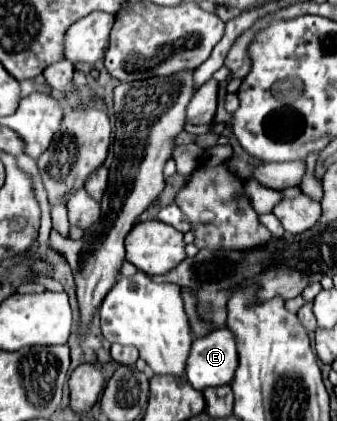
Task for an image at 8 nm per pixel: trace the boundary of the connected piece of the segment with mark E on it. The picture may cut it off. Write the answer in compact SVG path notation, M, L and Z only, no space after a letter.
M217 328L207 336L193 340L187 366L185 366L185 374L191 386L195 386L197 390L203 390L207 386L229 384L233 380L235 368L237 368L237 338L229 328Z

